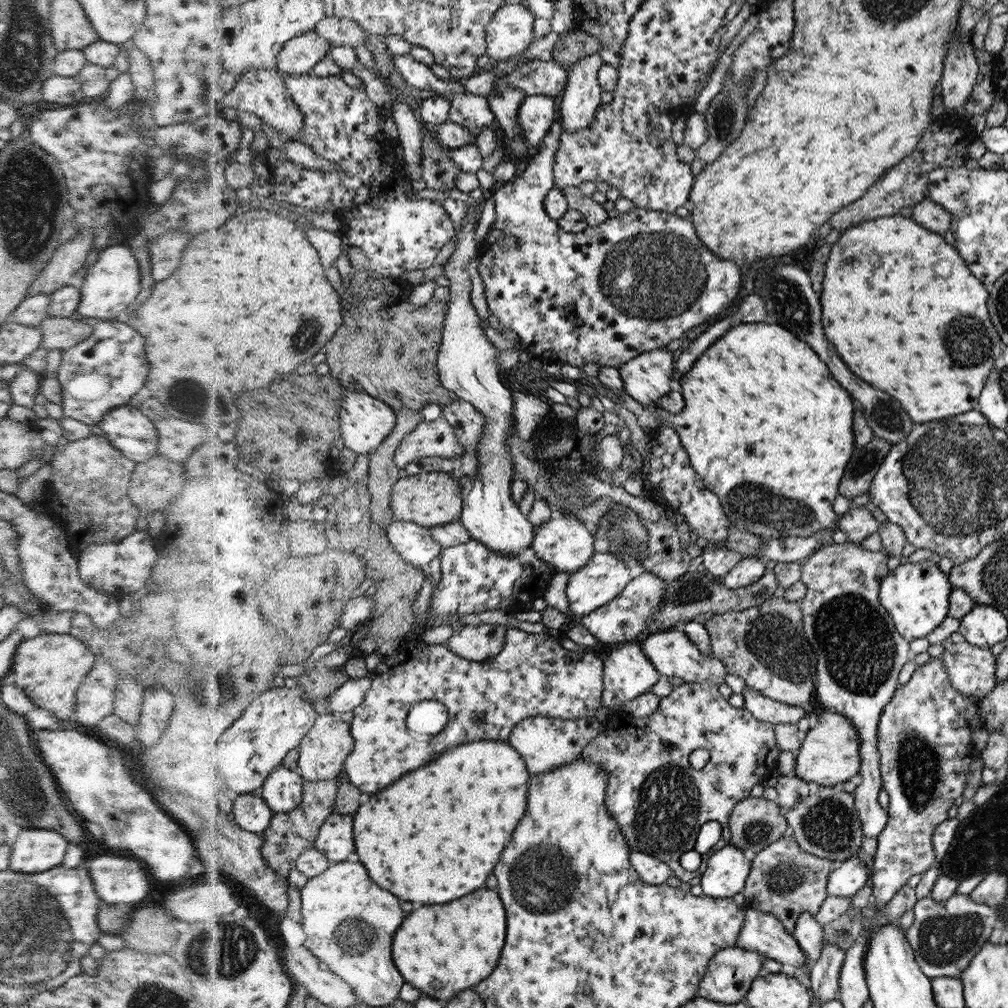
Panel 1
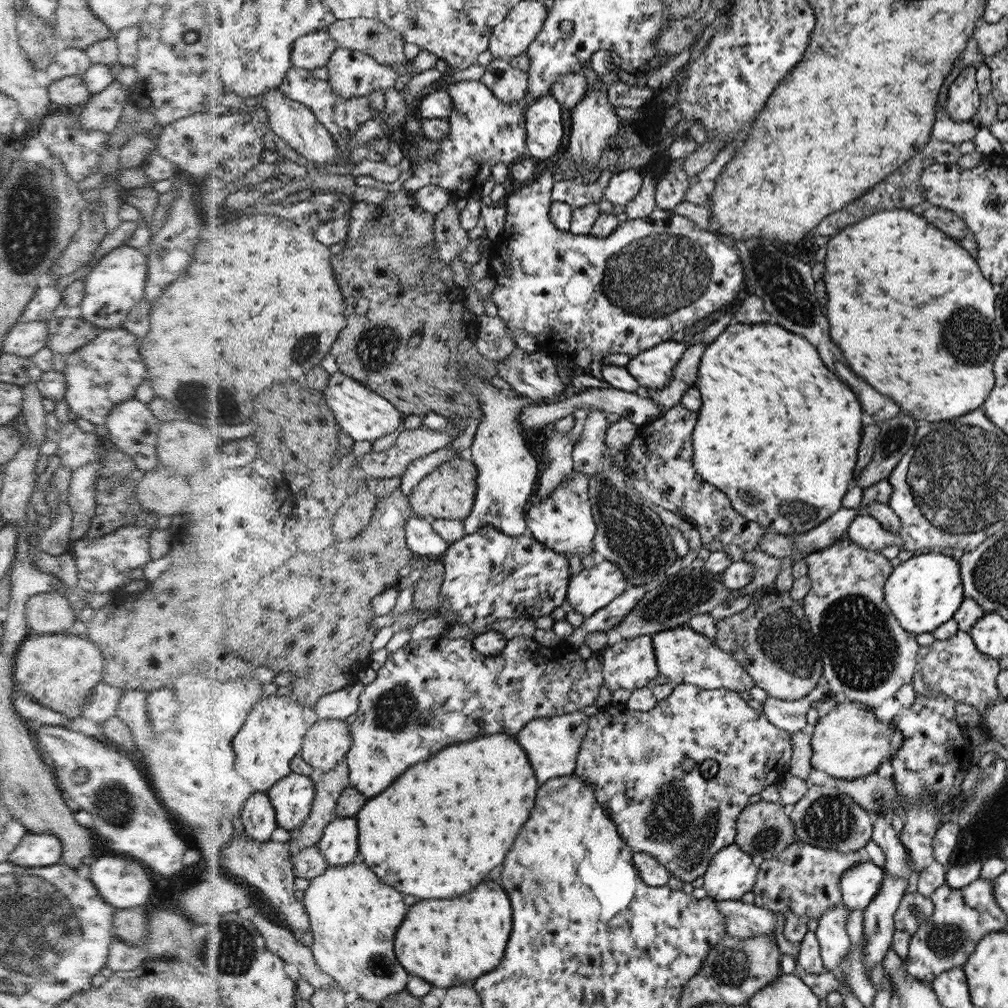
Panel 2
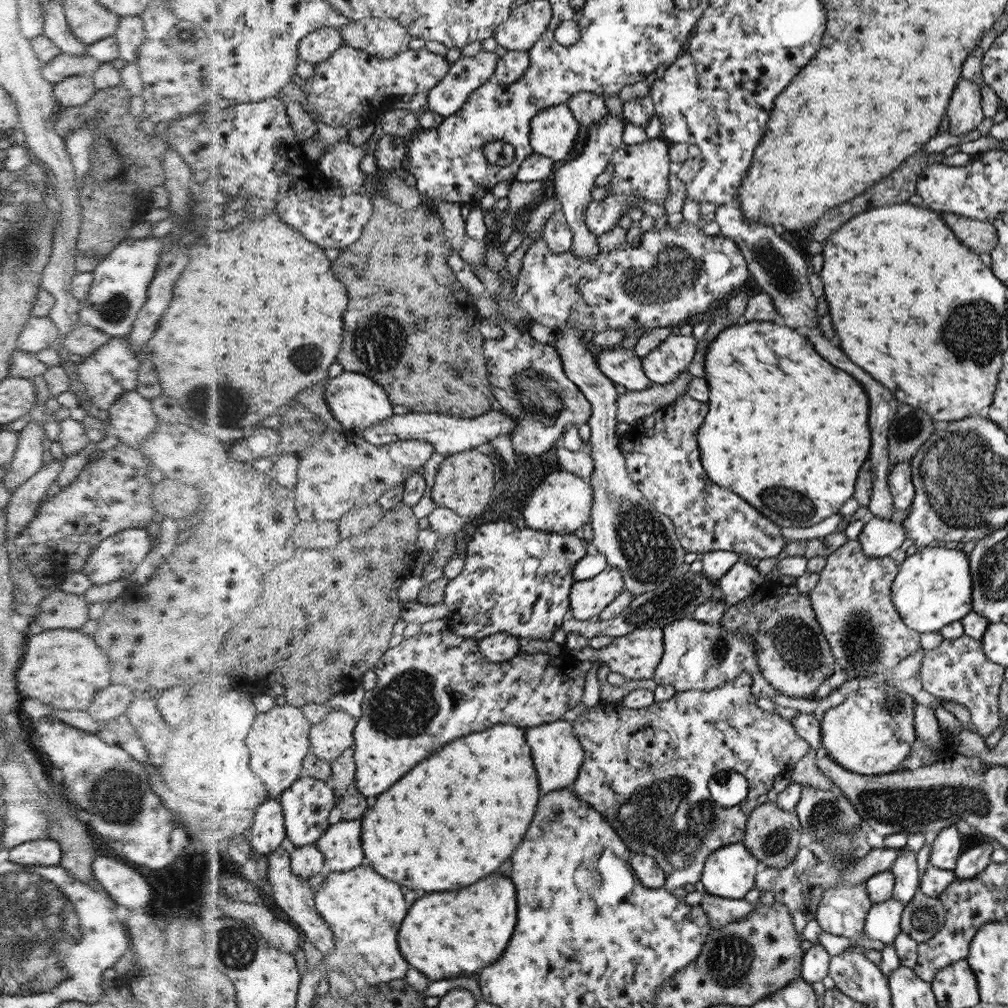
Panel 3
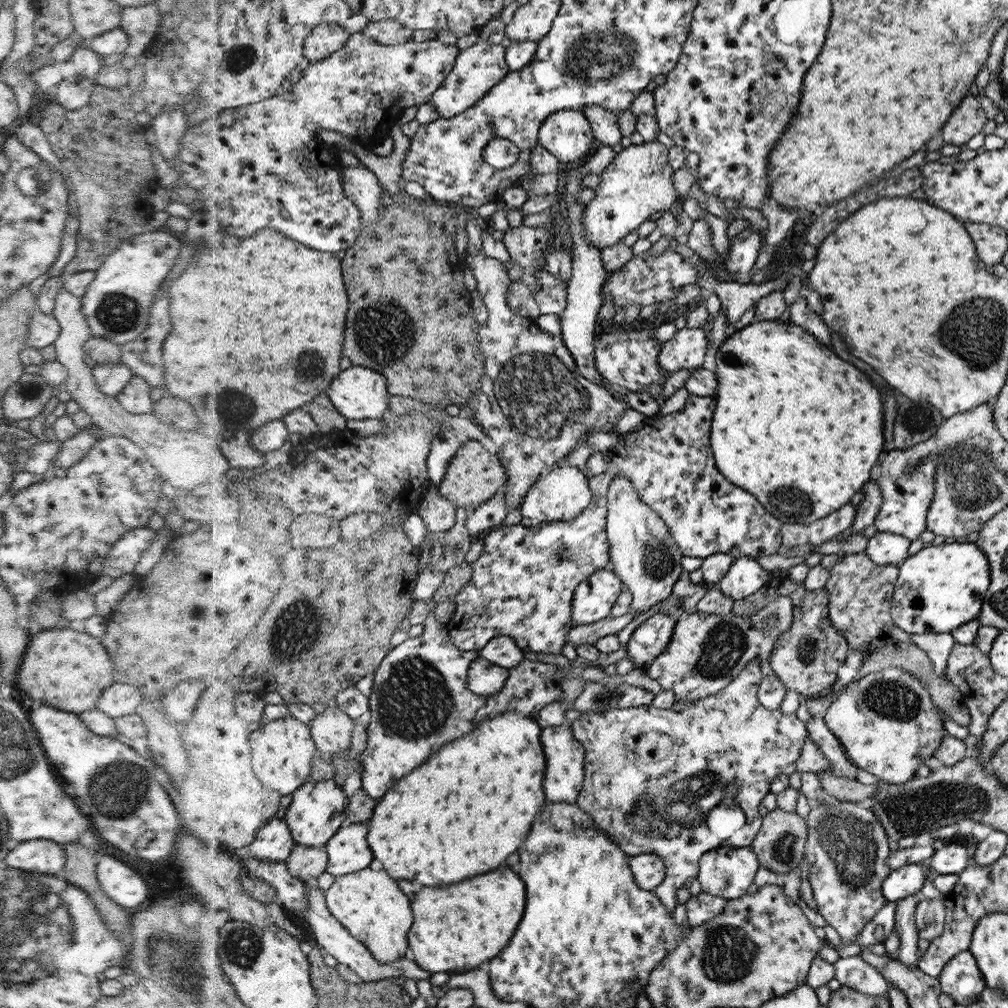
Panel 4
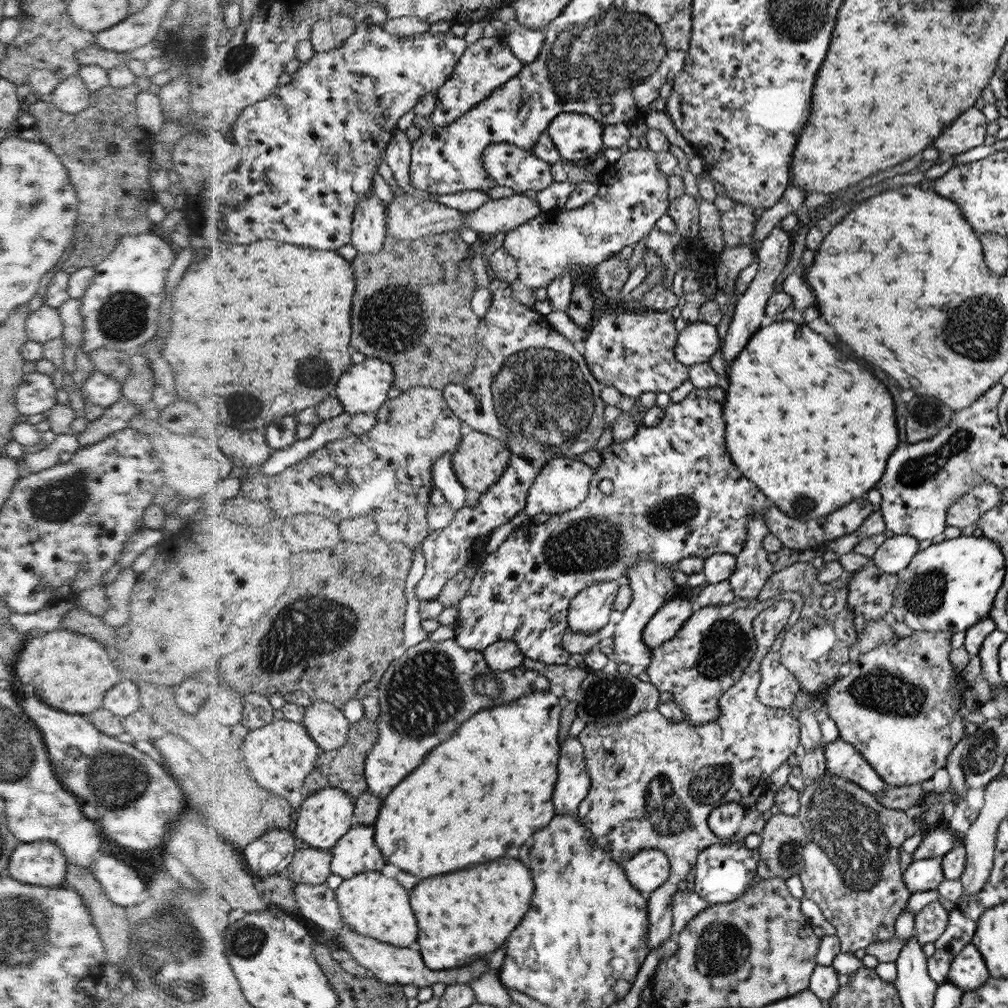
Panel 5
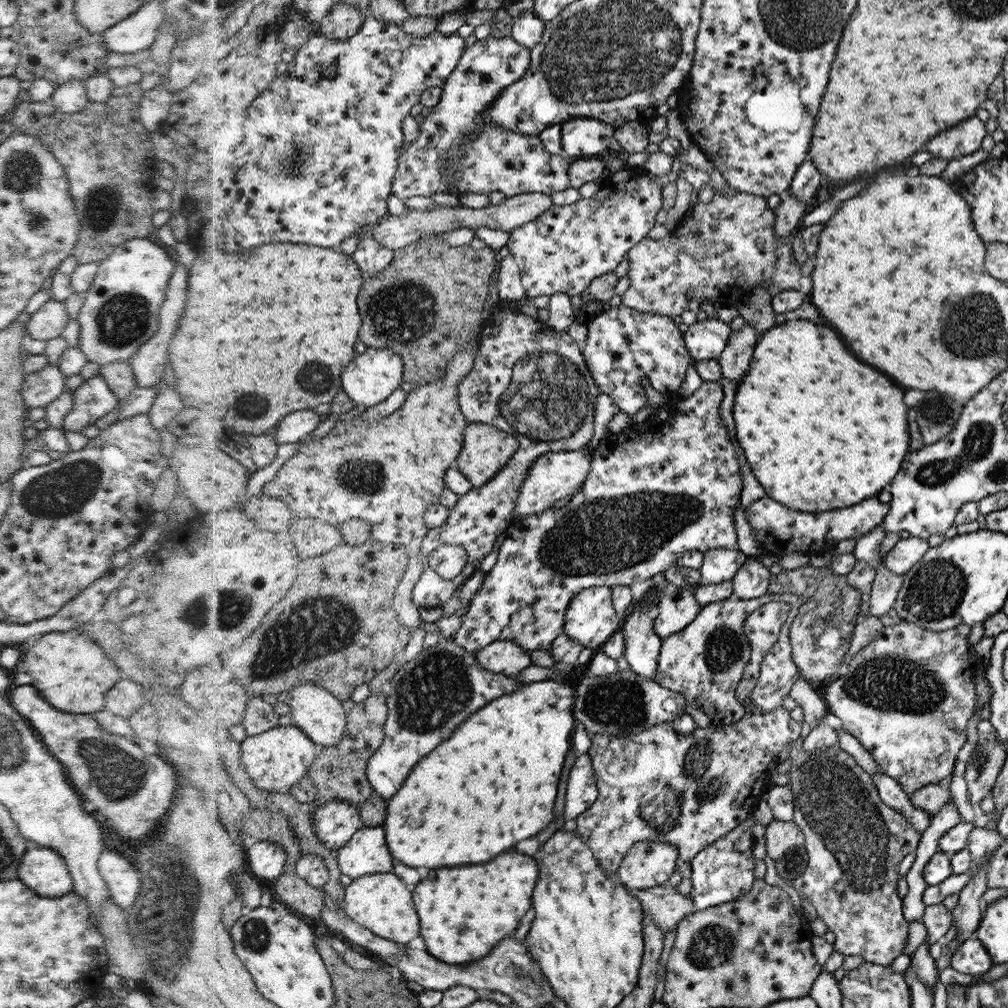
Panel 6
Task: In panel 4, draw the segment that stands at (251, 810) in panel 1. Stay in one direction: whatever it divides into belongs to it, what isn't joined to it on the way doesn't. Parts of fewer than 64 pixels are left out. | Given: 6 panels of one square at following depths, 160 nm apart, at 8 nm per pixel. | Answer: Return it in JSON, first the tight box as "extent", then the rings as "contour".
{"extent":[247,817,299,862],"contour":[[[274,817],[263,829],[259,830],[256,840],[247,851],[260,858],[262,862],[289,862],[290,856],[299,845],[291,826],[285,817]]]}

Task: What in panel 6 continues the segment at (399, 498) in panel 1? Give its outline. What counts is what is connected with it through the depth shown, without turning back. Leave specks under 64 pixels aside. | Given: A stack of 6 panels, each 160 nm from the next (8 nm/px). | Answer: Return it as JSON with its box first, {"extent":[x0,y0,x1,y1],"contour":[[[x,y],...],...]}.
{"extent":[455,422,519,487],"contour":[[[474,422],[467,426],[463,450],[460,452],[455,466],[474,487],[480,487],[491,478],[498,476],[507,462],[514,459],[514,454],[519,451],[519,448],[519,440],[514,435],[510,435],[492,424]]]}

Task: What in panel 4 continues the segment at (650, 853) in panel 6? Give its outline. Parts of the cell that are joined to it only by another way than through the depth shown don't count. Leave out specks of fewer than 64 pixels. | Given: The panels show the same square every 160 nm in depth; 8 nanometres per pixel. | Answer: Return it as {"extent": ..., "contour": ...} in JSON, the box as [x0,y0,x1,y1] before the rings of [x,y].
{"extent":[629,853,667,892],"contour":[[[654,853],[633,857],[629,866],[636,870],[635,882],[640,882],[640,886],[644,886],[646,891],[654,892],[666,880],[667,866],[660,856]]]}

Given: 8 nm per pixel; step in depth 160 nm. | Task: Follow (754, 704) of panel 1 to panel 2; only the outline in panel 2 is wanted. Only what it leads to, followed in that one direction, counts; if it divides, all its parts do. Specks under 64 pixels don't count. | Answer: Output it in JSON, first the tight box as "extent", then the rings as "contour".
{"extent":[763,685,829,733],"contour":[[[823,685],[822,687],[816,686],[816,690],[812,690],[812,694],[806,698],[800,698],[800,700],[766,697],[763,700],[763,713],[782,730],[787,730],[790,733],[802,731],[808,726],[806,723],[808,709],[827,698],[828,692],[829,687]]]}

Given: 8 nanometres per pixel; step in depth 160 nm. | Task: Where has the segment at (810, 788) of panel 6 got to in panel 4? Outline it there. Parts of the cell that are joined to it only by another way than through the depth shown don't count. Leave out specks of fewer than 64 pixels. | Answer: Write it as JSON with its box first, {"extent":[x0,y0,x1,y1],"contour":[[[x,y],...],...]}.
{"extent":[806,799,892,947],"contour":[[[827,799],[810,809],[806,864],[818,913],[840,935],[844,947],[853,947],[866,924],[887,904],[883,886],[892,874],[888,831],[878,815],[858,802]]]}

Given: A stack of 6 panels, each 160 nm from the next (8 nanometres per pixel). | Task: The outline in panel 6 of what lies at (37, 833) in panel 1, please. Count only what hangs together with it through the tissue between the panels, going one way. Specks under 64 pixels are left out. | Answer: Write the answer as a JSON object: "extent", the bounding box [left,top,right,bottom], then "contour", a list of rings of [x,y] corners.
{"extent":[18,847,73,898],"contour":[[[50,847],[32,848],[18,868],[19,880],[44,898],[58,898],[73,891],[73,881],[64,860]]]}

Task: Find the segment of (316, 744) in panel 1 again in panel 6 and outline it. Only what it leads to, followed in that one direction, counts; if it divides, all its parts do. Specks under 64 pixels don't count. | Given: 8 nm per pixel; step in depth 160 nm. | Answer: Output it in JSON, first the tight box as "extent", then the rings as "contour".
{"extent":[289,682,350,748],"contour":[[[314,682],[297,686],[289,693],[293,724],[309,734],[322,748],[339,745],[343,741],[349,727],[350,714],[346,712],[344,700],[339,695]]]}

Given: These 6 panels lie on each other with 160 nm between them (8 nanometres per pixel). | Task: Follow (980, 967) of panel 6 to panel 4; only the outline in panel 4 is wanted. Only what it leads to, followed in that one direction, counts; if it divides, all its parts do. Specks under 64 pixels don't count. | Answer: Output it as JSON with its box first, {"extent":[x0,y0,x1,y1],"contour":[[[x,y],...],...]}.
{"extent":[937,949,987,1005],"contour":[[[970,949],[952,958],[937,979],[943,994],[948,994],[955,1005],[973,1004],[987,989],[978,961]]]}

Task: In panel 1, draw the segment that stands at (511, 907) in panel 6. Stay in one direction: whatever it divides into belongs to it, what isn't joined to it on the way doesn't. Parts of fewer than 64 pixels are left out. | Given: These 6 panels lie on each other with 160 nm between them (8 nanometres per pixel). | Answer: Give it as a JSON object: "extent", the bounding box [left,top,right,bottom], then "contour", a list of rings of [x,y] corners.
{"extent":[395,888,506,1002],"contour":[[[480,888],[448,906],[426,906],[404,922],[396,936],[395,961],[410,984],[429,997],[450,1002],[458,992],[476,986],[499,964],[506,934],[506,912],[494,890]]]}

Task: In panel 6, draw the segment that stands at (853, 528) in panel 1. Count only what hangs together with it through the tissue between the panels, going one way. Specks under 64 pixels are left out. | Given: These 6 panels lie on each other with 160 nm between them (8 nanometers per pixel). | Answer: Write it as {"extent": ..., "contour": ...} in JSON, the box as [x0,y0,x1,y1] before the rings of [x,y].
{"extent":[882,537,929,575],"contour":[[[918,537],[900,539],[882,558],[888,570],[897,575],[907,573],[929,549],[928,540]]]}

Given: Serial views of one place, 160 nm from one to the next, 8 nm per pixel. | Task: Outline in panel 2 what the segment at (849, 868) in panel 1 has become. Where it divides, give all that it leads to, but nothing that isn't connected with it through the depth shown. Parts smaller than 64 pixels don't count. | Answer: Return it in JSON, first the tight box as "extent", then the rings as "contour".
{"extent":[841,862,885,910],"contour":[[[862,862],[855,866],[843,877],[841,905],[865,910],[866,906],[874,900],[874,896],[878,894],[884,876],[885,870],[872,862]]]}

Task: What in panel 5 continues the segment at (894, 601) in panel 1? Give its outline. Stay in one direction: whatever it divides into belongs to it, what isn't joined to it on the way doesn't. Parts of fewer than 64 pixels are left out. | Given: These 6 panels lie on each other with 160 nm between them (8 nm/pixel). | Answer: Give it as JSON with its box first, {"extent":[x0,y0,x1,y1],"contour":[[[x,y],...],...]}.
{"extent":[891,535,1006,633],"contour":[[[962,535],[952,539],[944,539],[940,543],[932,543],[928,548],[916,553],[915,557],[911,560],[911,564],[898,573],[898,589],[895,593],[895,602],[891,606],[891,612],[894,614],[898,622],[904,622],[904,624],[907,624],[914,630],[924,630],[928,632],[950,631],[952,633],[965,632],[965,630],[968,630],[968,628],[989,616],[994,606],[995,598],[1005,580],[1006,572],[1006,555],[1004,555],[1002,547],[1000,547],[999,543],[995,542],[994,539],[986,538],[985,536],[976,537],[973,535]]]}

